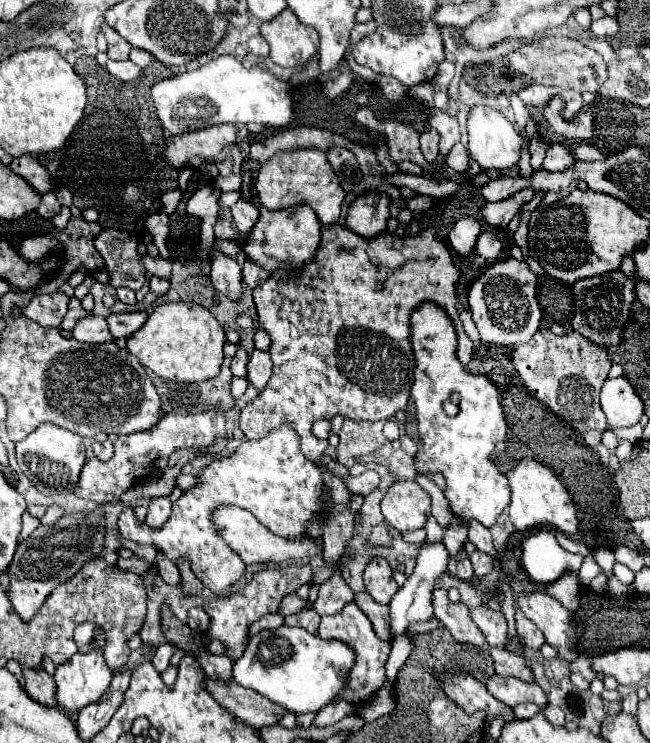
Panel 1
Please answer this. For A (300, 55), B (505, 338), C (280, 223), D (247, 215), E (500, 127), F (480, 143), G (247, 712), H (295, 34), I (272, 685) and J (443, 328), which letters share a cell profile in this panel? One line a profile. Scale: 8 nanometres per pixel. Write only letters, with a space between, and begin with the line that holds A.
A H
B
C
D
E F
G
I
J

